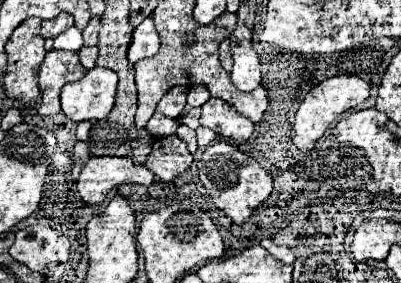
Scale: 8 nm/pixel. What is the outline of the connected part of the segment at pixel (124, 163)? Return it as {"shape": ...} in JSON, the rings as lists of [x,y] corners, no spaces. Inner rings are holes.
{"shape":[[[91,157],[79,175],[77,189],[87,205],[97,205],[117,185],[151,185],[153,181],[155,175],[147,167],[135,165],[129,157]]]}

